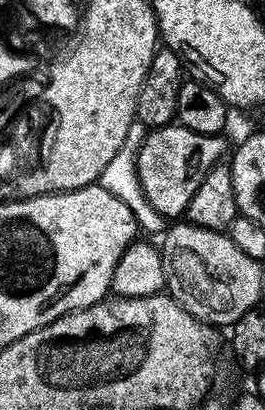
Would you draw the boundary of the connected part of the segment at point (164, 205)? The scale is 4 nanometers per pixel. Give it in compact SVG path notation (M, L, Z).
M178 123L150 130L143 138L135 160L137 179L149 207L165 218L182 218L189 207L189 199L193 199L193 191L201 187L201 179L228 156L229 145L227 149L225 138L218 133L201 135Z

